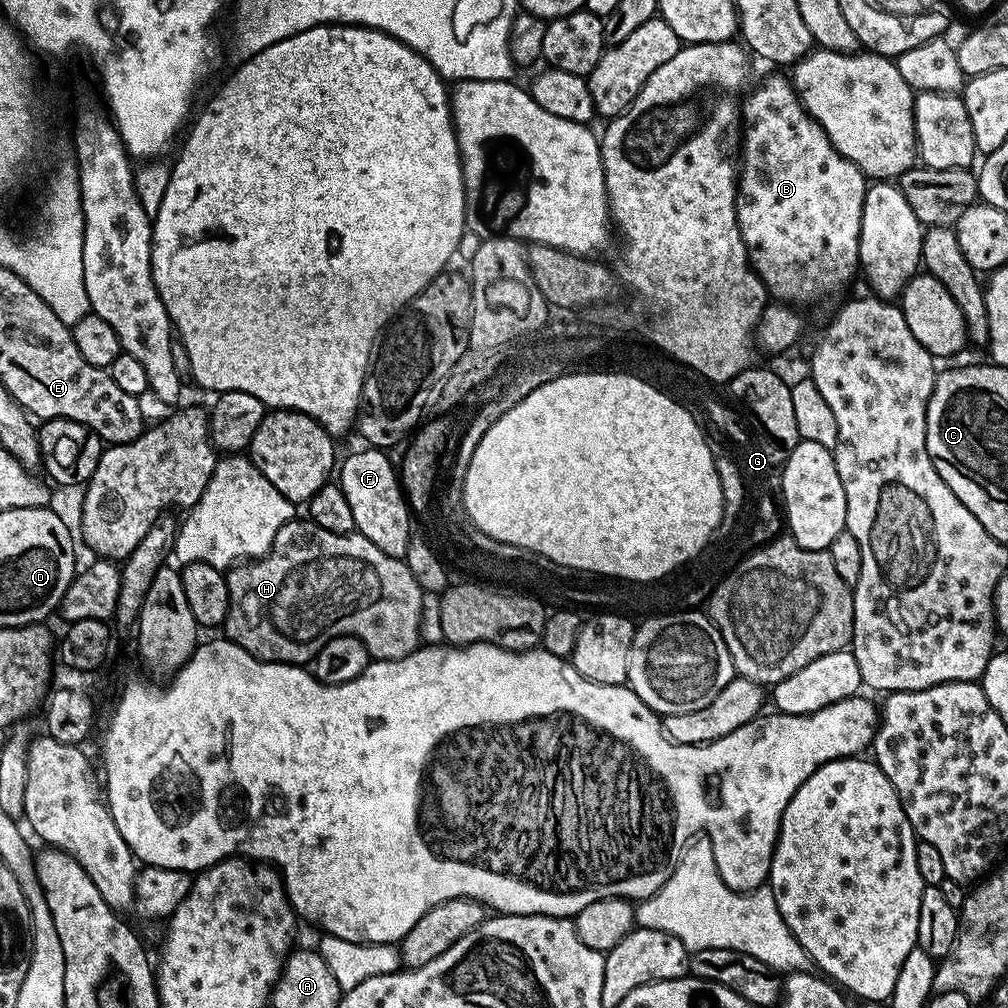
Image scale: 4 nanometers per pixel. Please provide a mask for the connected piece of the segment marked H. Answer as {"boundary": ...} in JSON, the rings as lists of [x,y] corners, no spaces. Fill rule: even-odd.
{"boundary":[[[297,518],[278,530],[267,554],[227,569],[226,575],[228,613],[222,625],[223,635],[260,660],[304,666],[330,638],[339,636],[359,636],[372,660],[406,658],[406,654],[421,647],[420,619],[426,593],[414,582],[414,574],[410,574],[401,557],[378,550],[370,538],[358,531],[334,534],[312,520]]]}

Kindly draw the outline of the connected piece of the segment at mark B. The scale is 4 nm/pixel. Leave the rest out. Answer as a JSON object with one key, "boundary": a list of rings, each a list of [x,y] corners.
{"boundary":[[[787,75],[768,76],[760,85],[753,87],[742,100],[742,132],[744,128],[744,141],[740,144],[740,160],[738,156],[738,191],[736,194],[736,213],[738,214],[738,230],[742,230],[742,242],[746,242],[748,257],[752,263],[753,270],[760,275],[768,290],[769,297],[791,306],[801,306],[800,304],[812,304],[815,300],[824,300],[827,296],[832,296],[835,292],[840,292],[855,276],[858,276],[860,268],[860,223],[864,215],[862,206],[868,193],[869,181],[862,170],[854,166],[826,138],[826,132],[818,122],[802,106],[792,81]]]}

